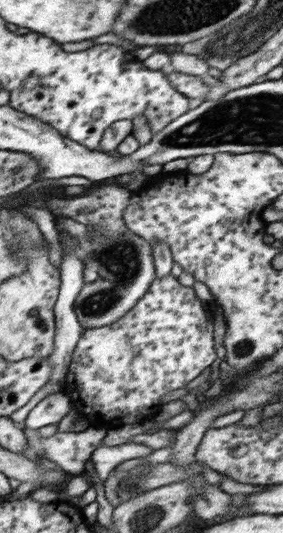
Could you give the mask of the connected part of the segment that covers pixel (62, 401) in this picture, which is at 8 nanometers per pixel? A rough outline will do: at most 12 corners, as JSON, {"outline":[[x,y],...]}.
{"outline":[[66,392],[46,397],[28,416],[26,430],[60,424],[72,412]]}

